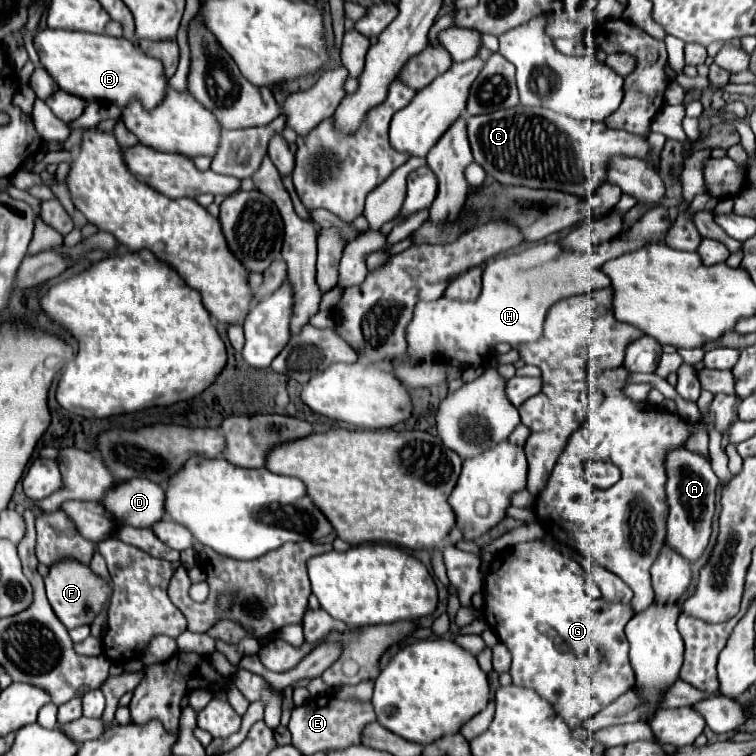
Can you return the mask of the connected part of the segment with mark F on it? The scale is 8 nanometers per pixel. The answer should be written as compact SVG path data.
M62 560L54 564L50 568L50 574L44 578L44 584L46 584L48 602L54 614L68 630L82 626L82 624L92 624L92 620L100 614L100 610L112 596L112 588L100 576L96 576L90 570L90 566L84 566L76 560Z

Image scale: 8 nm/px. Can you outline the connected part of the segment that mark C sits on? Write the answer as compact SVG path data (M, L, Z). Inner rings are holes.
M520 104L492 114L466 116L466 128L474 160L500 184L560 190L588 198L602 182L606 182L612 156L646 158L660 170L660 156L650 150L644 136L610 130L602 122L578 122L546 108L528 108ZM582 182L584 188L580 188Z

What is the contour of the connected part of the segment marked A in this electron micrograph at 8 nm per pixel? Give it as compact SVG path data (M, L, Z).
M686 448L672 450L666 458L666 474L668 474L668 484L666 484L666 496L668 496L668 534L666 534L666 544L674 552L678 552L682 558L686 558L690 564L696 562L710 540L712 534L712 518L716 512L716 486L718 478L712 472L712 466L706 458L692 454Z

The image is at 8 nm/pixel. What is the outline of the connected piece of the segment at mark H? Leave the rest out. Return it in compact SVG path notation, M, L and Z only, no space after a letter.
M654 206L636 222L630 232L610 242L594 246L586 254L562 250L556 242L544 242L530 246L522 252L500 256L486 262L482 274L482 294L474 302L458 302L440 298L436 302L418 302L414 318L408 326L408 356L416 362L424 362L434 352L442 354L452 366L480 366L494 344L506 342L510 346L532 342L542 336L542 324L548 308L568 296L588 294L592 290L608 288L610 278L602 274L600 266L610 258L624 252L632 252L650 242L662 242L670 228L670 218L664 206Z

